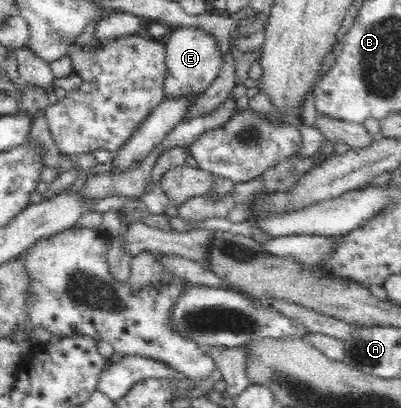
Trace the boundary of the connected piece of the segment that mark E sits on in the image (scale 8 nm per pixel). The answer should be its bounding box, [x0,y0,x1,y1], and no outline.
[164,27,223,96]

